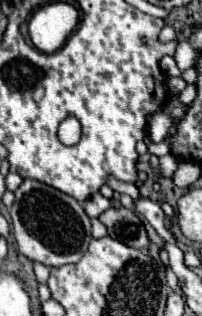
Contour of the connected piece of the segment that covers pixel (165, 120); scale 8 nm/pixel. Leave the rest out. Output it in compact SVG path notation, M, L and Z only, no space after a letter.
M164 107L162 111L158 111L158 113L150 119L150 141L152 141L152 143L160 143L160 141L166 137L166 131L168 131L170 125L172 125L170 113L168 113L168 109Z

